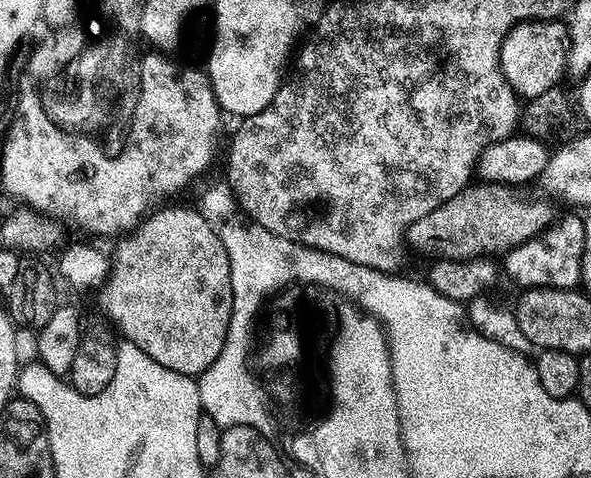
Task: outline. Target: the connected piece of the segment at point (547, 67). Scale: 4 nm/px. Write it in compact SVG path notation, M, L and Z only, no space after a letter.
M561 20L520 22L507 32L501 45L501 72L507 84L525 100L556 87L561 82L560 78L566 77L568 61L567 26Z

